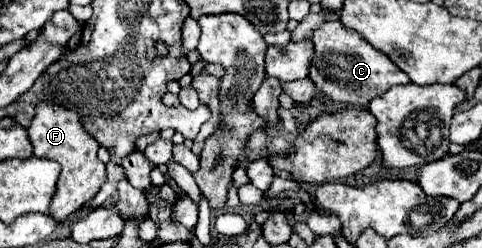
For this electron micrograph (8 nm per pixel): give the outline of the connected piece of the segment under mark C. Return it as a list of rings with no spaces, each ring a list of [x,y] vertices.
[[[339,21],[321,25],[313,35],[313,45],[315,55],[311,61],[309,77],[317,85],[317,89],[331,101],[367,107],[373,97],[383,95],[393,85],[411,83],[409,77],[401,73],[401,69],[397,69],[393,61],[389,61],[389,57],[377,53],[377,49],[373,49],[371,45],[365,45],[365,41],[357,37],[357,33],[349,33],[349,29],[345,29]]]

